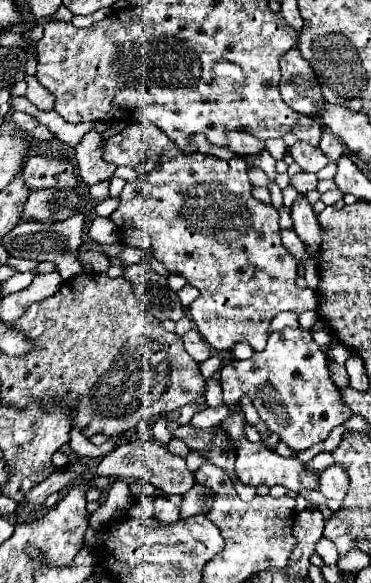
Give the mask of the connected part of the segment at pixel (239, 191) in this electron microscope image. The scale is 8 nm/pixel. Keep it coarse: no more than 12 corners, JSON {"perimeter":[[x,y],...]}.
{"perimeter":[[153,124],[109,138],[137,172],[109,216],[201,296],[215,350],[265,348],[297,288],[245,156],[183,154]]}

